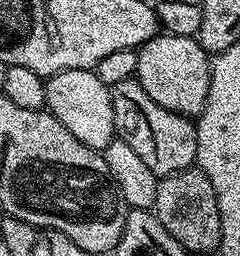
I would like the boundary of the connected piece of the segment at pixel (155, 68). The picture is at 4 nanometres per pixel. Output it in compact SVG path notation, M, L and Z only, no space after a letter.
M159 33L152 36L144 46L137 48L138 84L156 101L177 115L197 117L208 101L211 56L192 35Z

